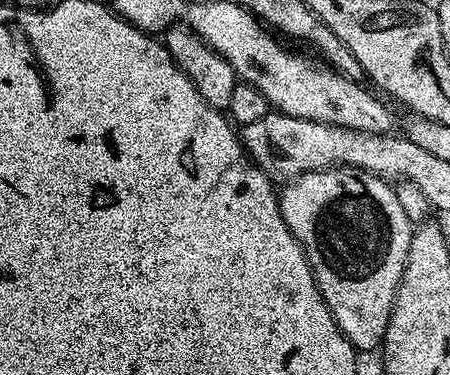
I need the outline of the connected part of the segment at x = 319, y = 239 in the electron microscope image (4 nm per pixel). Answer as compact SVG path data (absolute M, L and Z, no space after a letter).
M322 168L301 174L282 185L279 205L285 226L289 226L293 238L297 238L307 253L307 261L315 271L315 280L337 326L359 352L376 351L382 345L383 335L389 326L391 303L395 300L395 291L403 277L413 231L411 219L405 214L401 202L397 202L394 187L381 177L360 168Z

